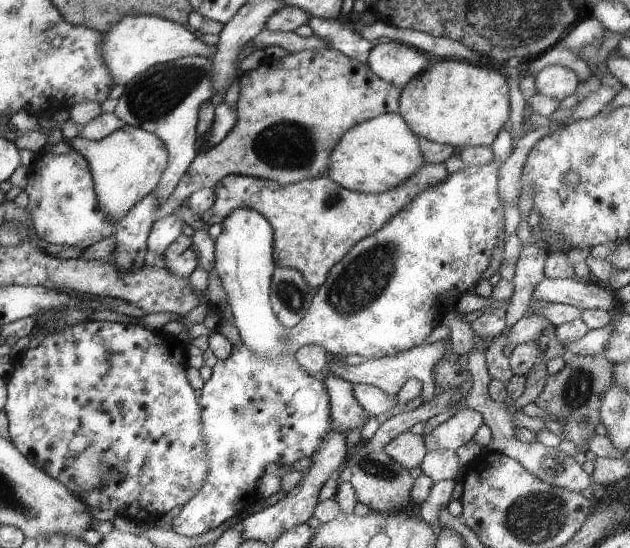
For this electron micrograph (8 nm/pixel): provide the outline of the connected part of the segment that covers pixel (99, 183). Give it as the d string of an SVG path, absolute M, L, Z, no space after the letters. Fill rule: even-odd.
M123 125L119 130L99 140L75 137L62 141L76 149L87 160L97 208L101 208L113 224L117 224L132 206L155 188L167 164L167 154L161 139L139 126Z

